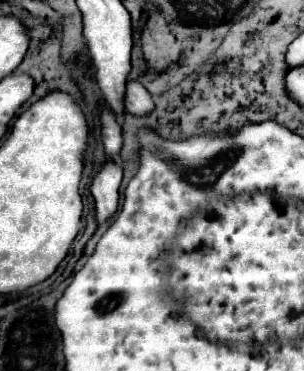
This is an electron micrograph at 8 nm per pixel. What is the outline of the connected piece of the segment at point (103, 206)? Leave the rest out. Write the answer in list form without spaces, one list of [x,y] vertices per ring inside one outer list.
[[[108,160],[102,170],[96,174],[90,192],[94,196],[96,202],[96,222],[104,224],[106,220],[110,220],[116,210],[118,210],[118,188],[122,182],[122,166],[116,162],[112,164],[112,160]]]

